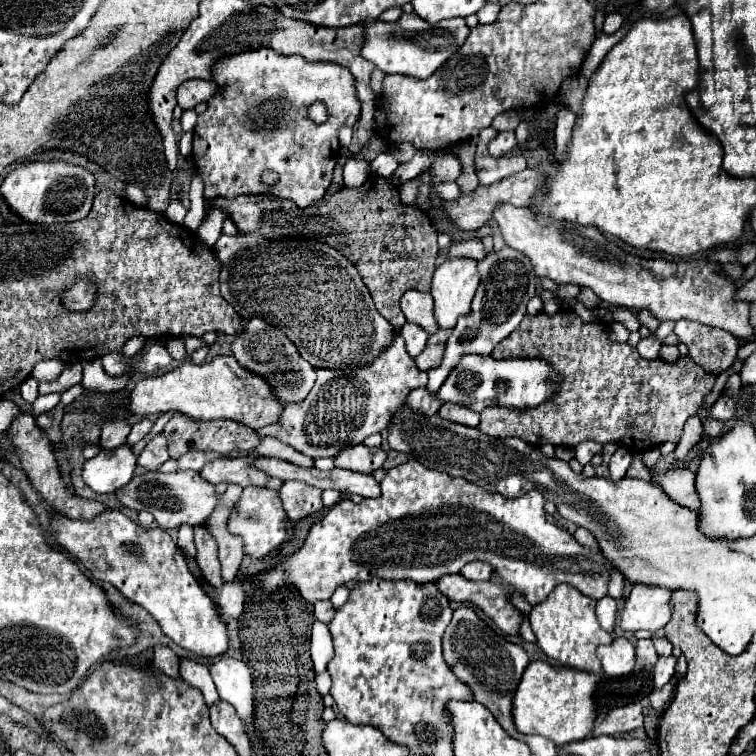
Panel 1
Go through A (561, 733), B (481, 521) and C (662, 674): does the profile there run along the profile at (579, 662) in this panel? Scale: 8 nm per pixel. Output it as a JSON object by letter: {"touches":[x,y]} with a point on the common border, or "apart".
{"A":{"touches":[572,667]},"B":{"touches":[572,588]},"C":"apart"}

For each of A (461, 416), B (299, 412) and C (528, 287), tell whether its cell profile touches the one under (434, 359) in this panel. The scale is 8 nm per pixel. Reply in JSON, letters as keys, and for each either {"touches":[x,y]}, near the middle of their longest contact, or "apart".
{"A":"apart","B":{"touches":[418,367]},"C":{"touches":[443,352]}}

